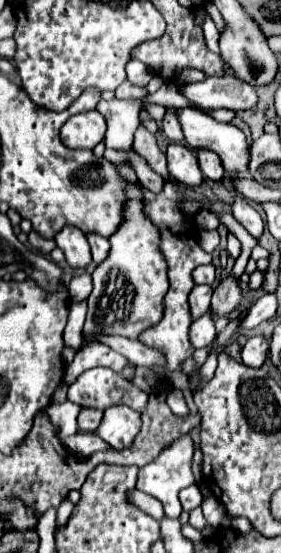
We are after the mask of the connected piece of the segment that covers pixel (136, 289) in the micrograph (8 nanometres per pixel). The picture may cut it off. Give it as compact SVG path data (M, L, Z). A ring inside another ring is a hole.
M131 185L131 187L125 189L125 193L129 197L129 201L123 209L125 211L125 221L117 229L117 233L109 239L109 243L111 243L109 259L105 259L105 263L101 263L93 271L93 291L87 299L89 311L87 311L87 319L85 319L85 327L83 327L83 333L87 337L93 337L93 335L121 335L121 337L137 339L141 335L141 331L145 331L149 327L155 327L163 319L163 297L169 289L169 281L167 281L167 265L165 265L165 259L159 251L159 229L143 215L141 189L137 185Z

